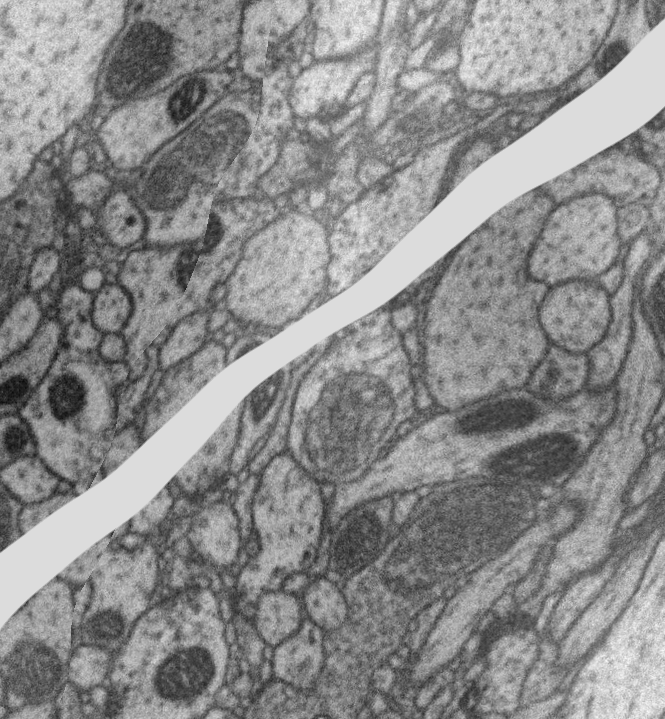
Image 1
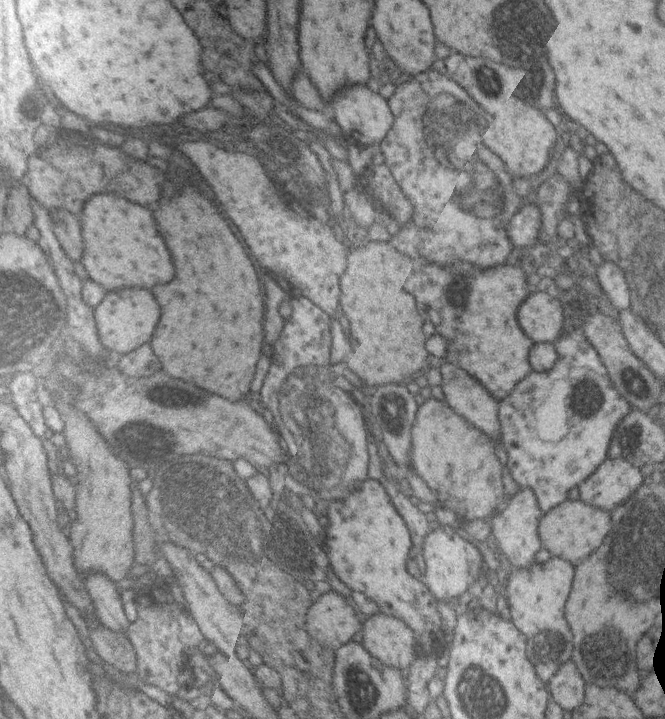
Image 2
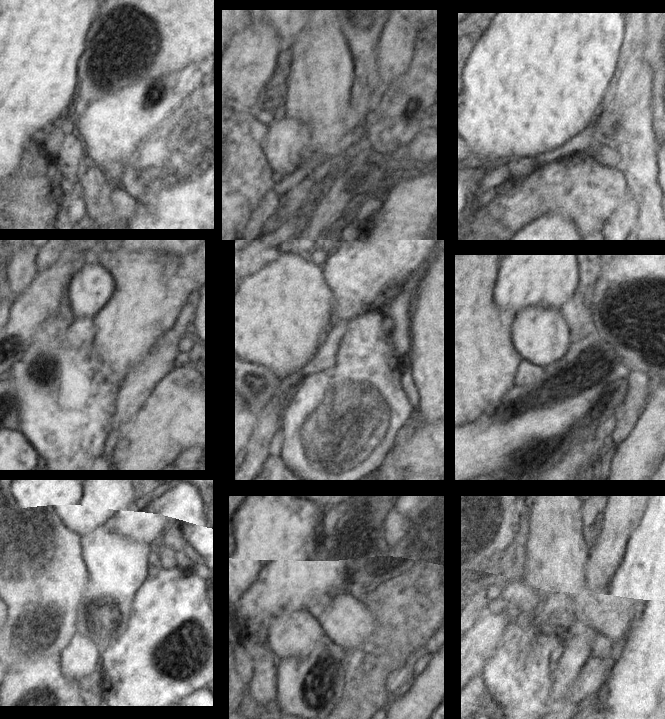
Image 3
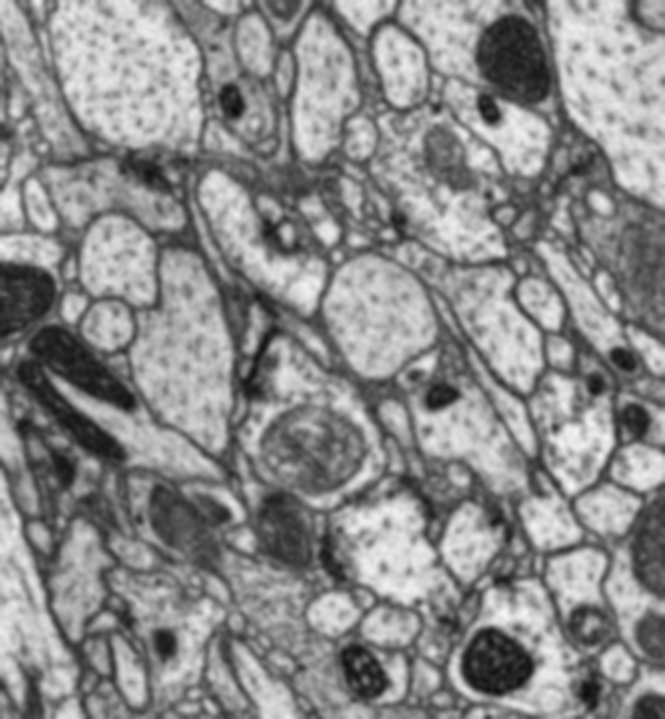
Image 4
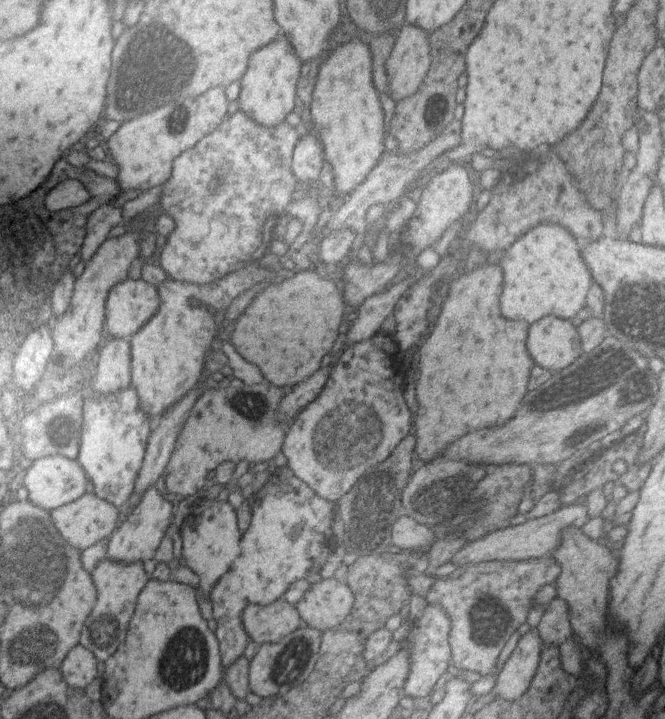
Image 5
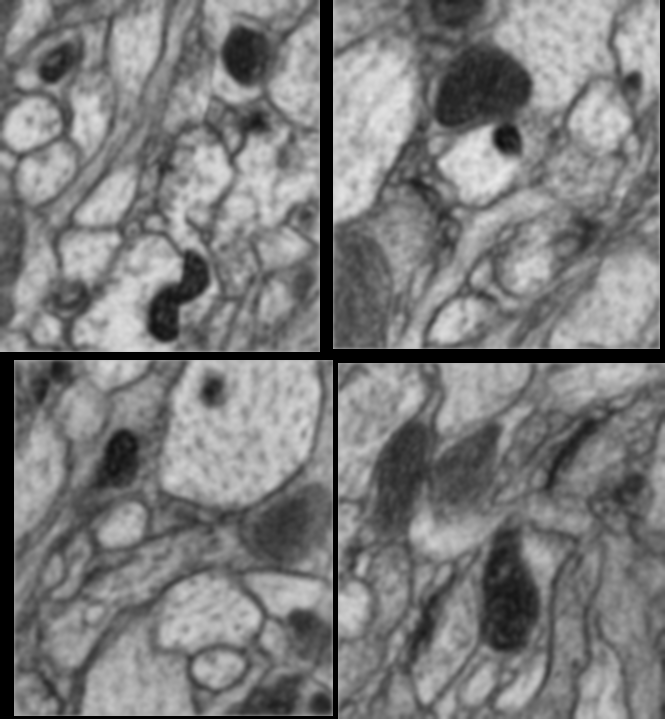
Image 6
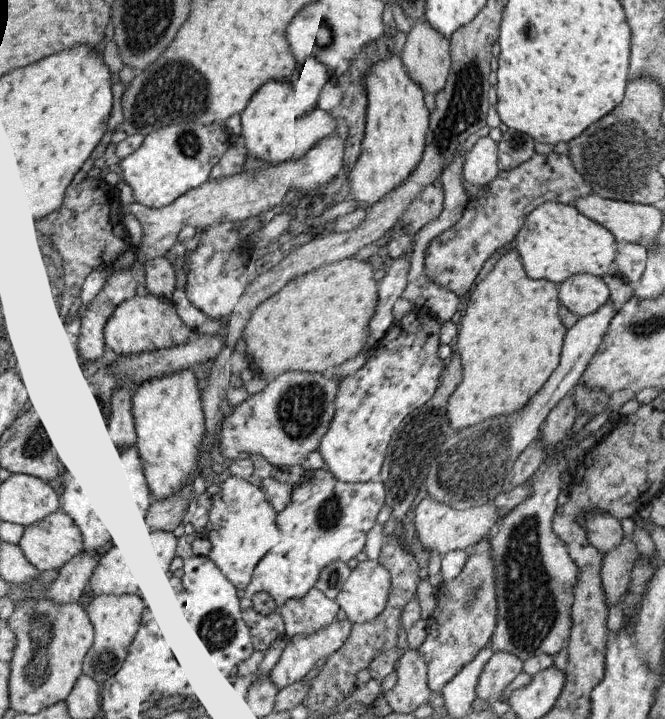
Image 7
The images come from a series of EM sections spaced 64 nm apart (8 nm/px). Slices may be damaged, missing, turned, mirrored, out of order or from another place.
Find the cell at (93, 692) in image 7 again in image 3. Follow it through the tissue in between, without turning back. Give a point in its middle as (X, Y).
(80, 656)

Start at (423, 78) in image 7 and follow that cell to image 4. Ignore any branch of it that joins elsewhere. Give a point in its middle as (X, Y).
(253, 45)

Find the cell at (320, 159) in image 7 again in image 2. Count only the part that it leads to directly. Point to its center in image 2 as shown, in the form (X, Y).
(364, 117)

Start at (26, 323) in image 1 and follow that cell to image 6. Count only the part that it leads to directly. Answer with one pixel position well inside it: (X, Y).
(37, 9)

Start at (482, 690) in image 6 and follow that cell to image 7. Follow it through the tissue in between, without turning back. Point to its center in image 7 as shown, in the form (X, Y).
(502, 668)

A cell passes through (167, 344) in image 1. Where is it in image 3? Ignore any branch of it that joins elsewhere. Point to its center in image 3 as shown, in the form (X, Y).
(132, 391)

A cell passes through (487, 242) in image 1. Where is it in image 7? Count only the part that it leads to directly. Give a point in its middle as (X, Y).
(510, 340)

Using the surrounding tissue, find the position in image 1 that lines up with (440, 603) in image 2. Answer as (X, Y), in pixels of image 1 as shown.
(231, 580)

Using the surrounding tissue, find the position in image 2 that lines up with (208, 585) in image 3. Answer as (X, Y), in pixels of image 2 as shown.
(454, 628)

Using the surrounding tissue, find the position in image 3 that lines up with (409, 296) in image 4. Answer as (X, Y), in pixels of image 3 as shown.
(251, 304)

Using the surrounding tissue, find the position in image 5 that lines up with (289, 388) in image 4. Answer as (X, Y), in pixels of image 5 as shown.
(368, 378)

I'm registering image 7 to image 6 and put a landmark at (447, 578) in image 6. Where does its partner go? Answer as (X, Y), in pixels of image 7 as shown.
(457, 566)

